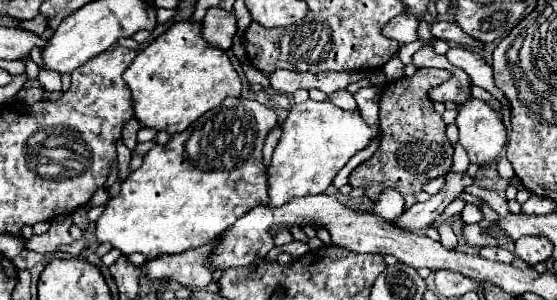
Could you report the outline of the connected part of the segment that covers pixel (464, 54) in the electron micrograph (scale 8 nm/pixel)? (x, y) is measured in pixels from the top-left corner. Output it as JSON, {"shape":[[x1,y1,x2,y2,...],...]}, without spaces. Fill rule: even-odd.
{"shape":[[452,47,448,53,446,53,448,61,454,65,454,67,460,67,462,71,466,71,470,75,470,81,478,87,484,87,488,89,490,94,498,99,498,101,506,101,505,104,509,109,510,103,502,93,496,89,494,81,492,81,492,67,472,49,468,47]]}

